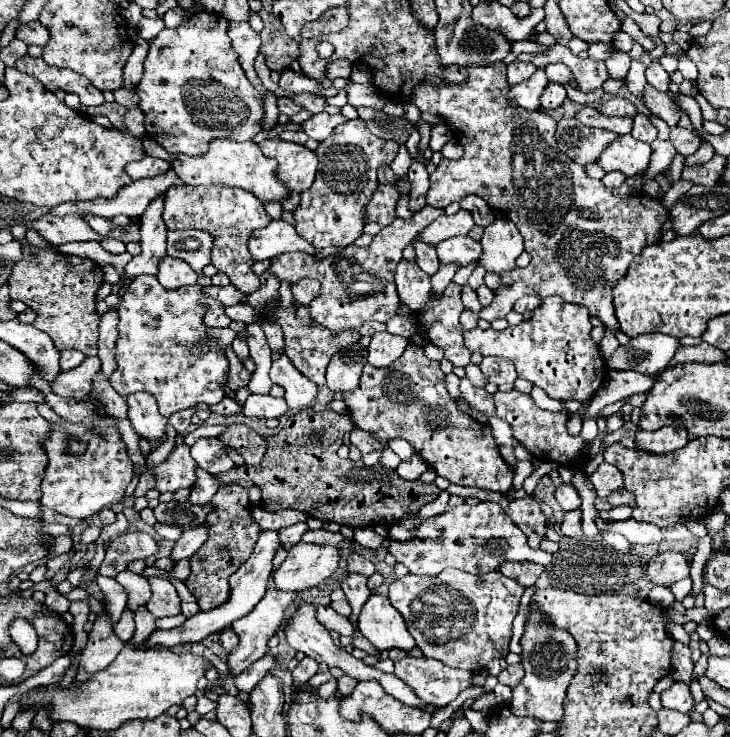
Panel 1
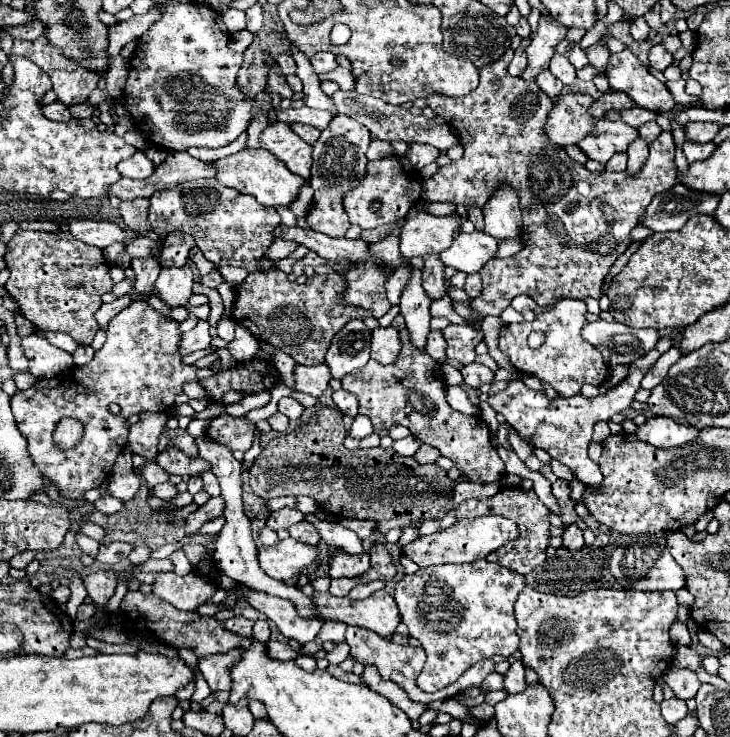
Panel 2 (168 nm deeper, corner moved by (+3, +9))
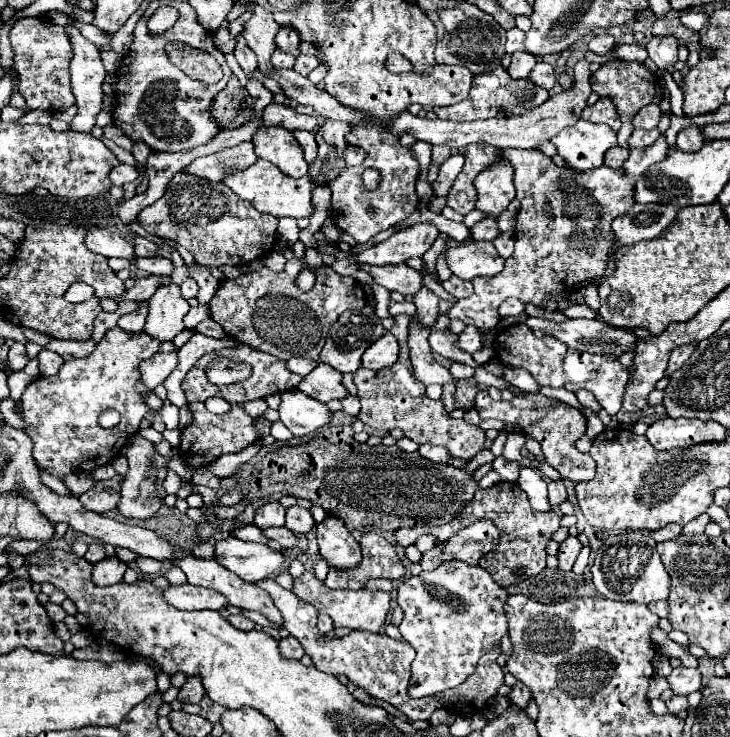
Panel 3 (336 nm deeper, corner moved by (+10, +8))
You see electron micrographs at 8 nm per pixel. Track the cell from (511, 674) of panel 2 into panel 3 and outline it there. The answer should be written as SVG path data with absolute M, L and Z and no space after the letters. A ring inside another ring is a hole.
M518 681L518 683L512 687L512 691L510 691L508 699L510 699L512 703L516 703L520 709L526 709L528 701L532 699L532 693L528 691L528 687L524 687L524 683L520 683L520 681Z

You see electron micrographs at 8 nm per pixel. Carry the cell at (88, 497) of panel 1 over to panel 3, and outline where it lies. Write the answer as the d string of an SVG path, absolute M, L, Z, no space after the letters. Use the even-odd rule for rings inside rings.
M118 327L96 345L96 351L84 359L68 359L58 375L38 377L22 395L22 413L26 423L26 435L34 441L34 459L46 473L62 479L68 473L94 471L100 465L110 463L130 435L138 431L140 421L148 413L144 403L146 387L140 381L138 365L150 359L158 351L158 339L146 333L130 335ZM106 409L116 409L122 419L116 427L104 429L98 425L98 417Z

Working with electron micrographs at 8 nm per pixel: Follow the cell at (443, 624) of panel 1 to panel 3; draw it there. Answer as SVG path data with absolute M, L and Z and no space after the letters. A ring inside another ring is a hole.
M448 561L432 571L424 571L418 577L402 579L398 585L398 605L404 611L400 633L416 649L416 659L412 661L412 677L408 683L408 695L428 697L464 683L466 677L472 675L472 671L476 669L478 659L494 645L498 645L500 639L508 633L504 613L506 599L506 589L494 583L488 571L484 571L478 565L472 567L460 561Z

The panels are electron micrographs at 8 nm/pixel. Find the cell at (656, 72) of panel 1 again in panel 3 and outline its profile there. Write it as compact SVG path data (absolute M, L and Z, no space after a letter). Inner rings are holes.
M652 37L646 43L648 57L660 67L672 67L678 61L678 39L676 37Z

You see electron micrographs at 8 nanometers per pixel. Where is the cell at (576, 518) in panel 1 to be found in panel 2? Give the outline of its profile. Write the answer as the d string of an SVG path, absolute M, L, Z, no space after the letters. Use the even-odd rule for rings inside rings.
M569 524L565 526L565 532L563 532L563 546L567 546L569 550L577 550L581 548L585 542L583 542L583 534L579 530L577 524Z

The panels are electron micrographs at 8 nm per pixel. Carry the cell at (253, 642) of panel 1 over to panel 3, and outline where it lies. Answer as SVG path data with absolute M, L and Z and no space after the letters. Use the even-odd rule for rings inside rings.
M190 677L178 691L178 701L180 703L200 703L200 699L206 695L202 681L198 677Z

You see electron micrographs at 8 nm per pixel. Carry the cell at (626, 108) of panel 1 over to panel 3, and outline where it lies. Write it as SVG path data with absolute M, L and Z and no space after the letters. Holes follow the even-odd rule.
M600 97L594 105L586 107L582 111L582 119L592 123L606 123L608 127L612 127L612 131L620 129L620 117L616 113L614 103L608 97Z

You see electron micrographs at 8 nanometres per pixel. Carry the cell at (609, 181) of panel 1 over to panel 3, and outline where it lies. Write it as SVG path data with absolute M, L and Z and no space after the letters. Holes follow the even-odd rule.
M612 147L612 151L608 151L608 155L606 155L606 159L604 159L604 165L608 165L608 167L612 167L612 169L618 169L620 165L624 165L624 161L628 159L628 149L626 147Z

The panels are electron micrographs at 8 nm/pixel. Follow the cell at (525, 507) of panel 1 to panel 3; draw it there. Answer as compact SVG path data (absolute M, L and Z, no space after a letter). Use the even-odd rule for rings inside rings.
M496 483L488 489L476 489L474 499L464 507L464 511L452 519L452 523L440 525L440 527L412 527L412 529L398 529L396 539L400 547L414 545L420 535L434 535L436 545L444 545L458 529L468 527L476 519L490 519L500 529L500 541L498 545L486 555L486 559L480 559L480 567L486 569L492 579L500 587L508 587L514 583L522 583L524 579L538 575L546 567L546 543L550 541L552 533L560 527L560 517L554 511L536 511L528 503L528 495L516 485L516 483Z

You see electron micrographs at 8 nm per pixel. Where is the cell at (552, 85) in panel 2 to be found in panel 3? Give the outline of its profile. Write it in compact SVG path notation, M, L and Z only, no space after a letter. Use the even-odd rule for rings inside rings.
M538 61L530 73L530 81L534 81L536 85L544 87L544 89L552 89L556 85L556 73L554 73L554 67L546 61Z

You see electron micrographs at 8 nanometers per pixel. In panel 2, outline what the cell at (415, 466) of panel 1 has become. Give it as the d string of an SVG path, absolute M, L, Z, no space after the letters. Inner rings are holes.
M421 444L419 450L413 454L413 458L419 462L419 464L433 464L439 456L439 450L435 450L433 446L427 446L427 444Z

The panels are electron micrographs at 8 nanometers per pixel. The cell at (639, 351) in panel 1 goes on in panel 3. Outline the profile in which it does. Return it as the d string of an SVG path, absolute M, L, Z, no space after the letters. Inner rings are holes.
M528 317L526 325L536 331L536 335L552 335L578 351L620 357L624 351L636 347L634 335L624 329L608 327L598 319L566 319L564 323L554 323L538 317Z

